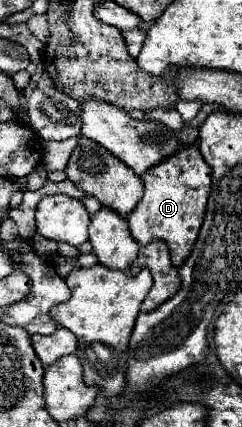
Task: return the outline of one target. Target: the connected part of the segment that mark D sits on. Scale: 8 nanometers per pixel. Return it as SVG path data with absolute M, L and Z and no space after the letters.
M196 144L182 146L174 156L156 164L156 168L152 166L148 172L144 172L144 196L126 218L132 238L136 238L136 242L142 246L156 240L164 240L170 248L172 266L180 268L184 260L190 256L198 232L202 228L206 200L212 182L210 174L212 170L204 162L204 158L200 158Z

